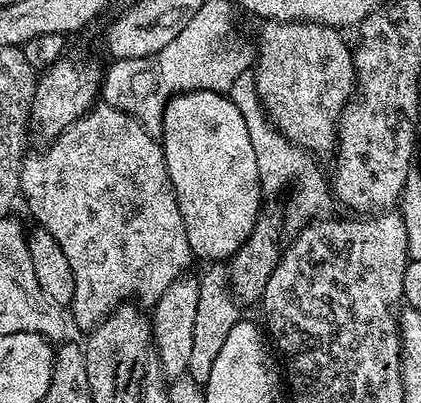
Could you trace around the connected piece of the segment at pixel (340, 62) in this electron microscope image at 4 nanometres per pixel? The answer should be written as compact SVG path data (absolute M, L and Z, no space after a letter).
M269 21L262 26L264 29L259 33L259 45L257 41L257 60L253 65L253 74L255 76L256 91L263 103L263 109L269 116L272 124L281 133L284 134L292 142L299 146L300 149L305 149L311 154L320 155L327 153L336 148L337 134L339 132L339 119L343 116L343 109L346 108L347 102L351 100L356 92L355 84L355 59L353 56L352 46L347 45L347 41L342 32L338 29L330 29L328 25L314 25L311 21Z

